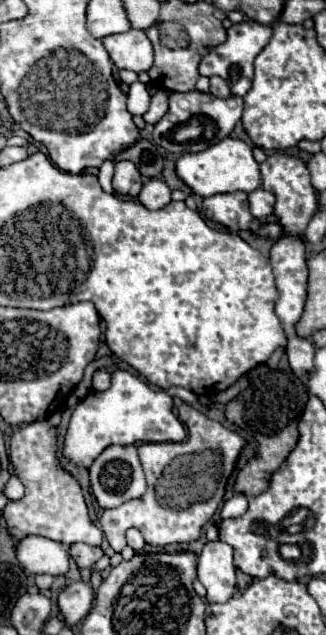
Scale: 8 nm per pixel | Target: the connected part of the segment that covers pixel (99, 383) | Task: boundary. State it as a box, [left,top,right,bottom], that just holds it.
[92,369,110,391]

